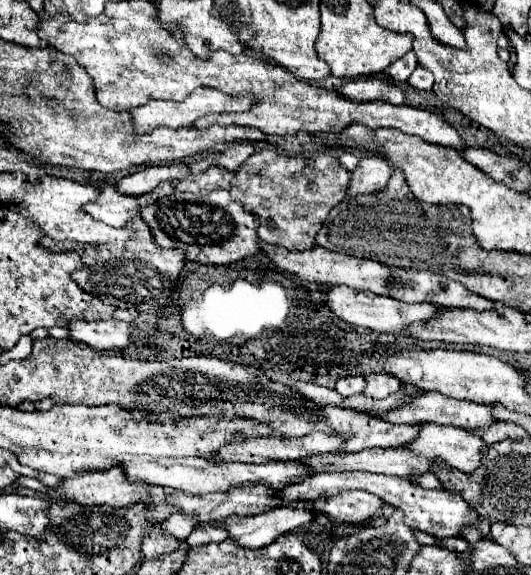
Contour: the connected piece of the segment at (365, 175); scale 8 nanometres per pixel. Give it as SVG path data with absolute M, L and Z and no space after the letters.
M364 156L360 158L358 166L350 172L350 196L360 194L374 194L388 184L390 168L382 156Z

